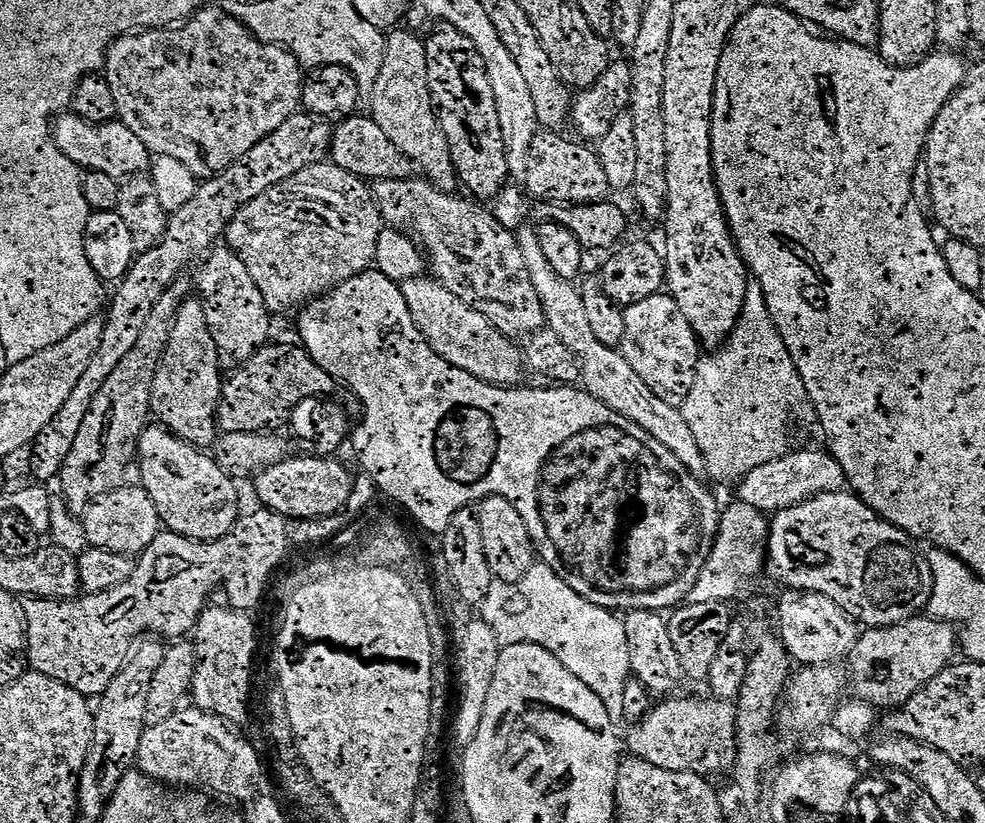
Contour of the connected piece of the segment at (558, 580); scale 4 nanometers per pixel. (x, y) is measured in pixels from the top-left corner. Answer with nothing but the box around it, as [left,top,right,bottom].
[478,562,630,718]

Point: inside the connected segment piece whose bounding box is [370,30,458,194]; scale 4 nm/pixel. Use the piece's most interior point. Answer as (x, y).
(402, 107)

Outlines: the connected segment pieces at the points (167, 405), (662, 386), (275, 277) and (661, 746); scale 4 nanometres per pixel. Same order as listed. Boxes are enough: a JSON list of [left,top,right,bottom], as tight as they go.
[[152,298,224,450],[618,294,702,405],[227,164,382,313],[626,698,736,778]]

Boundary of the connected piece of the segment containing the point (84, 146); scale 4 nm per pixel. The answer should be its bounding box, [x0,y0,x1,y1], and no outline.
[52,114,154,182]

